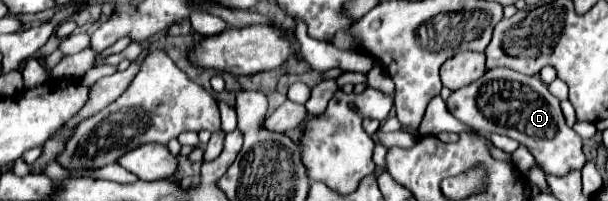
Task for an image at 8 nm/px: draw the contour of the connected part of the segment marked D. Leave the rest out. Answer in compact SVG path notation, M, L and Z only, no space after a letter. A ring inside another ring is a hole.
M505 67L491 69L481 79L471 83L471 87L453 91L445 103L449 113L467 127L481 133L507 135L525 145L537 165L549 175L567 175L571 169L583 169L587 163L581 137L567 127L559 99L551 97L547 85L539 77L521 75Z

